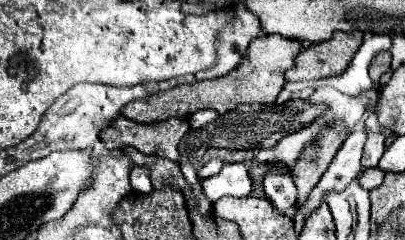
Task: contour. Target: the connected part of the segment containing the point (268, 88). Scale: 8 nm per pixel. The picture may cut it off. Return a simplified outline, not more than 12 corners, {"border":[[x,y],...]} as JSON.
{"border":[[258,37],[232,73],[132,101],[138,123],[272,105],[304,49],[298,39]]}

